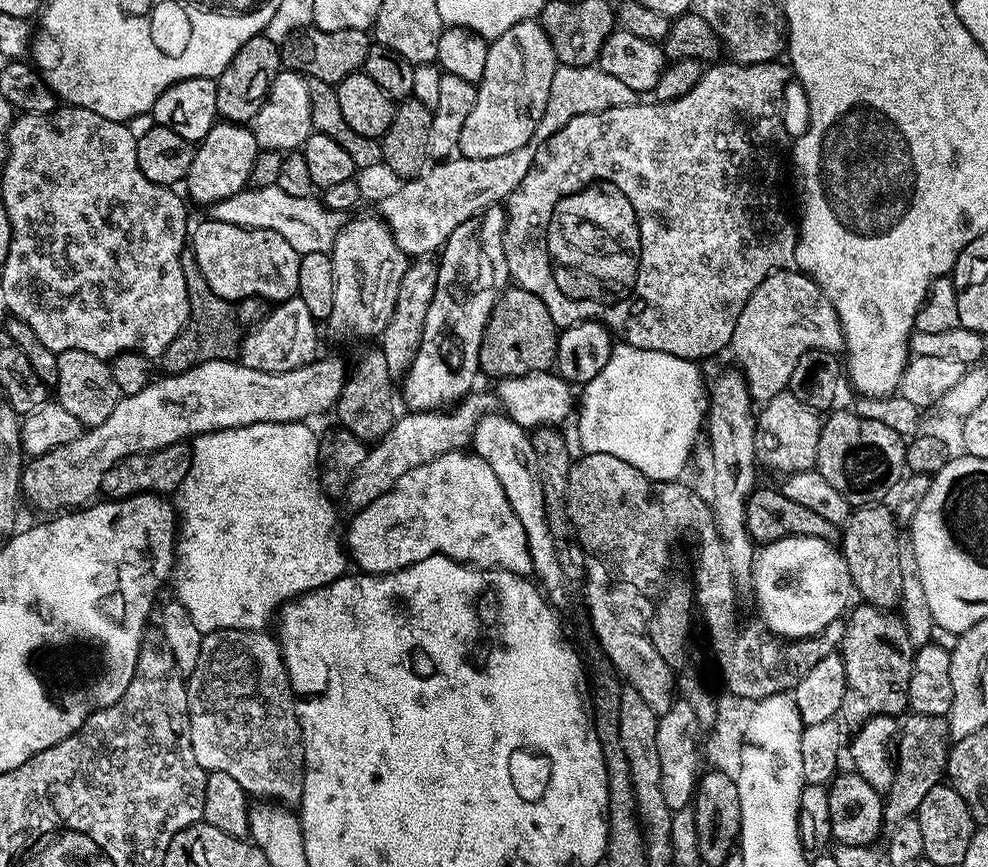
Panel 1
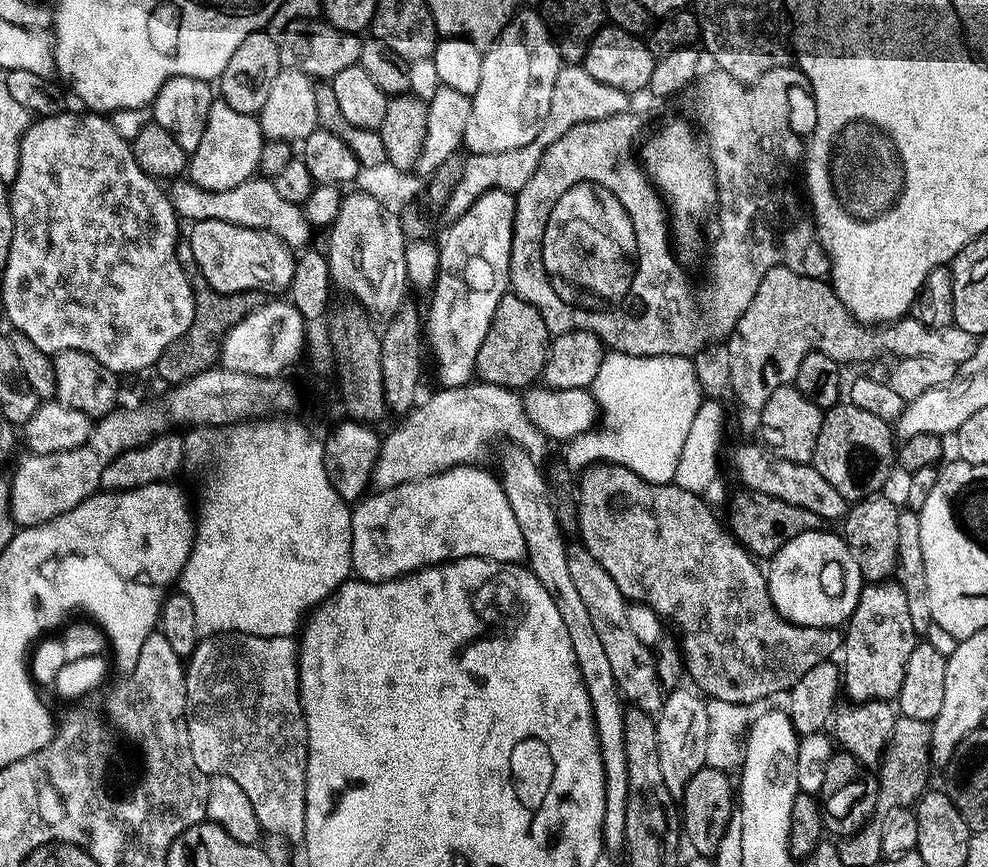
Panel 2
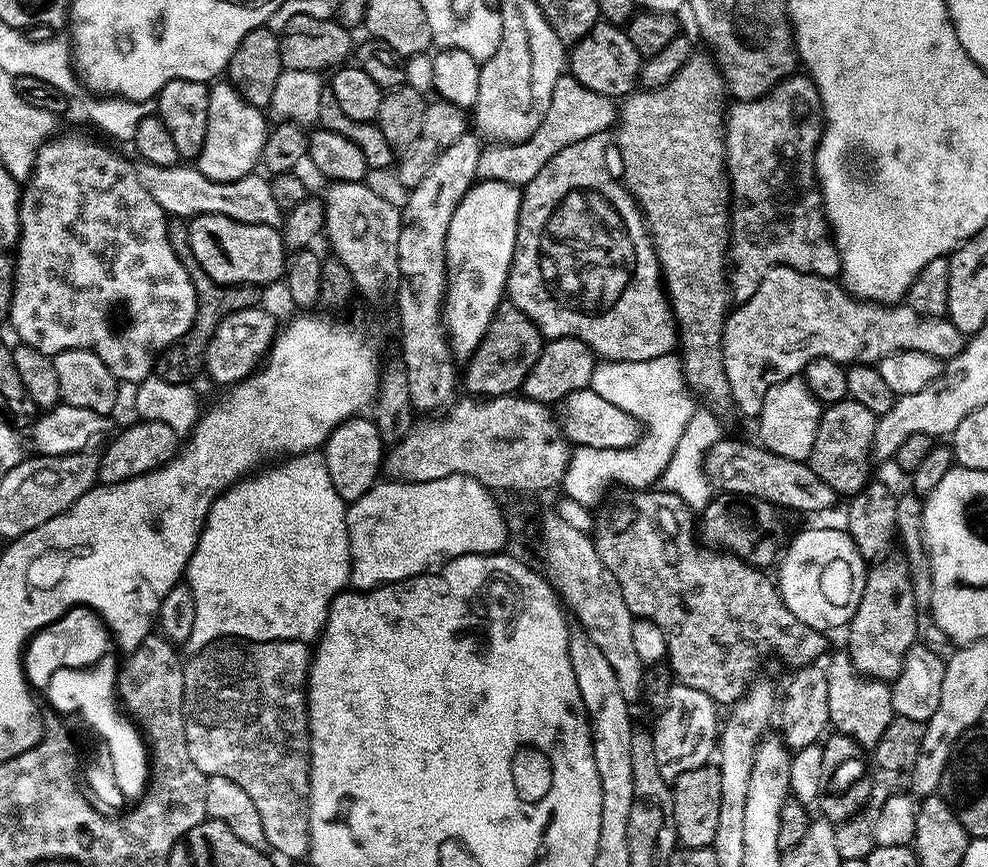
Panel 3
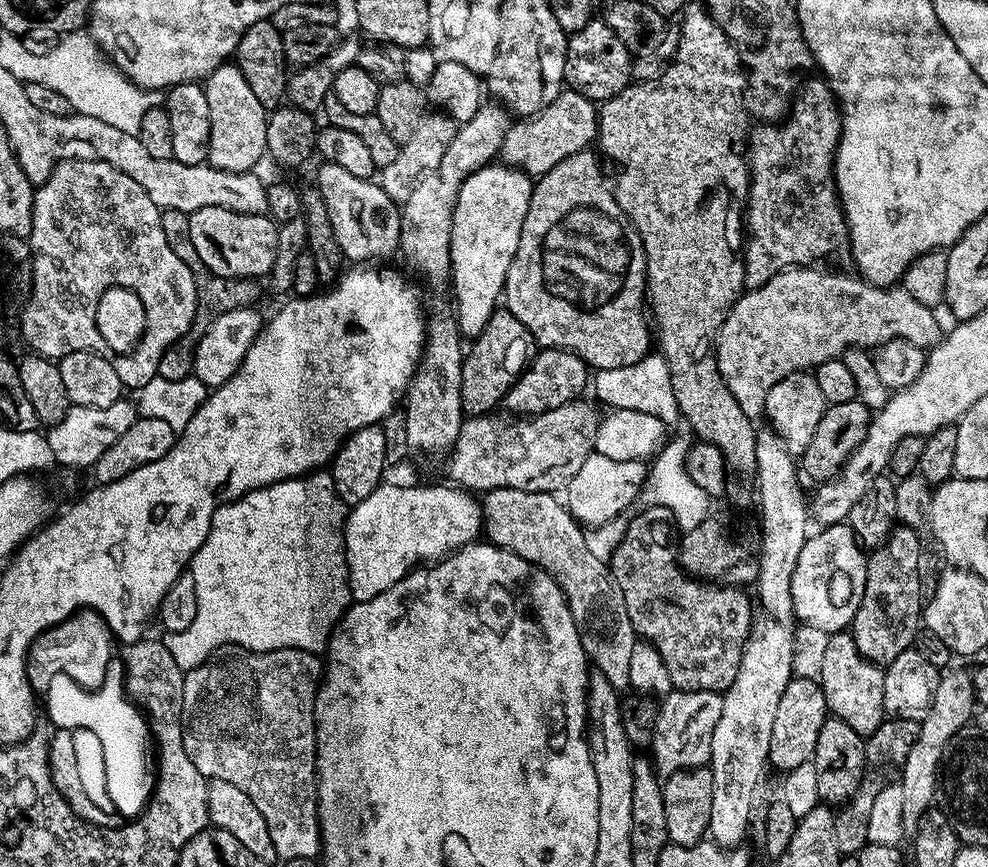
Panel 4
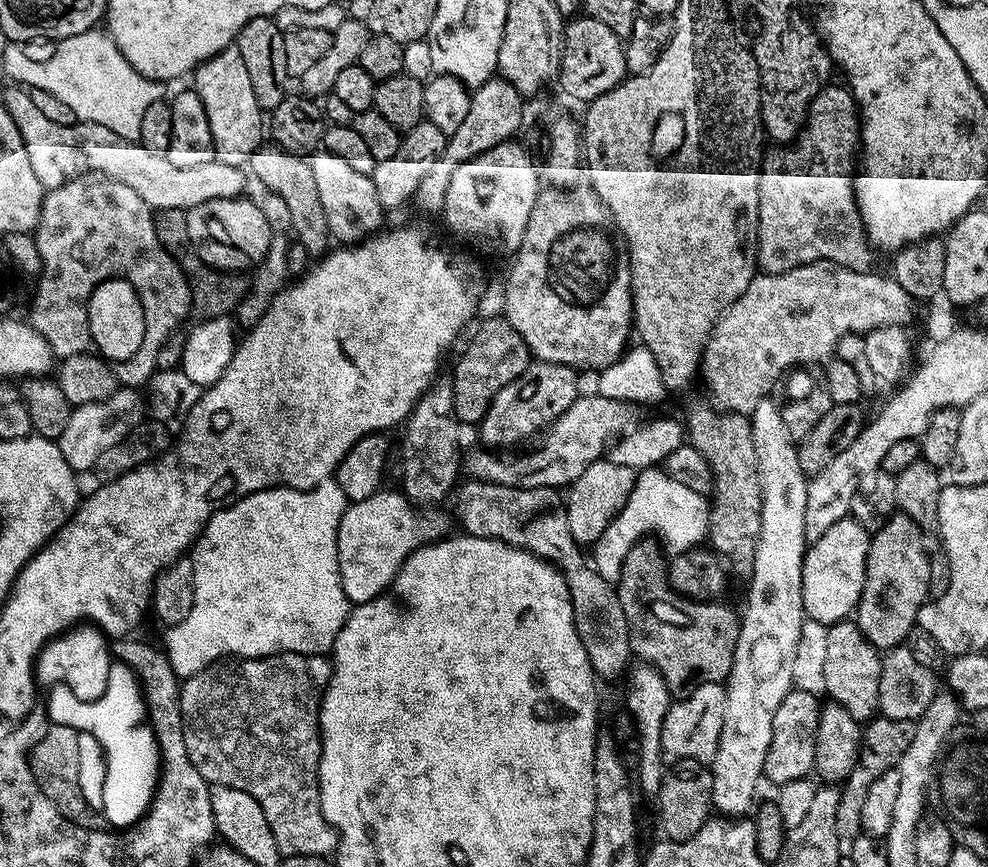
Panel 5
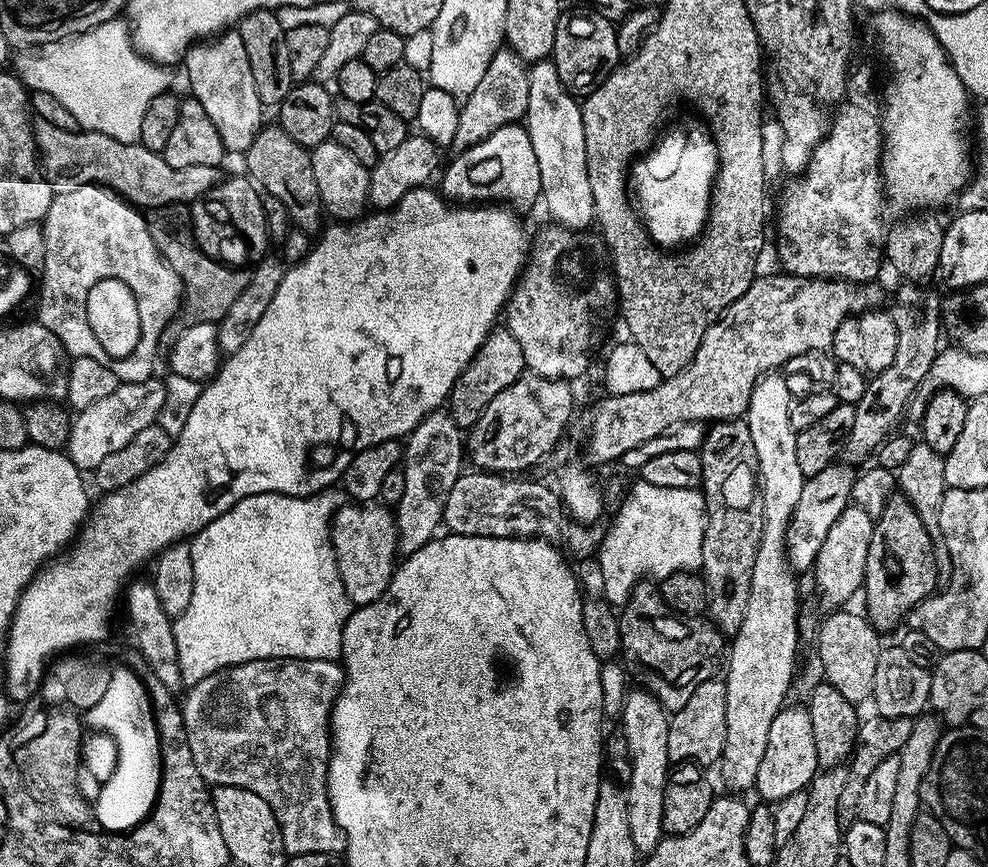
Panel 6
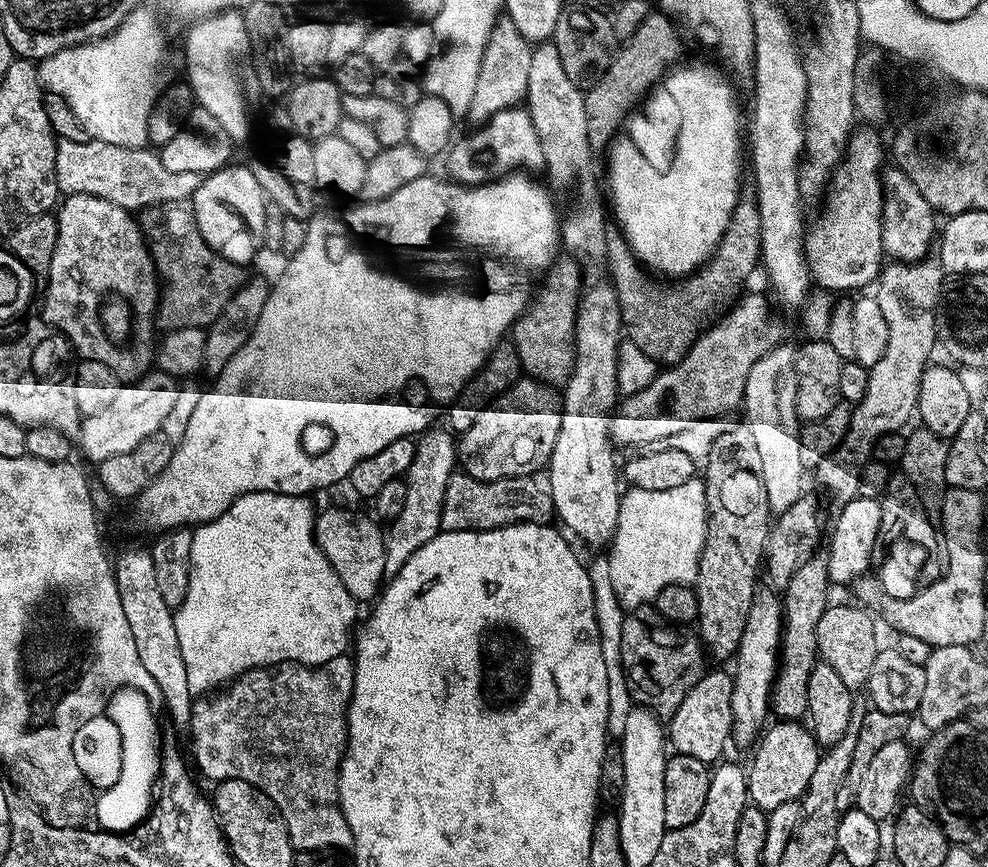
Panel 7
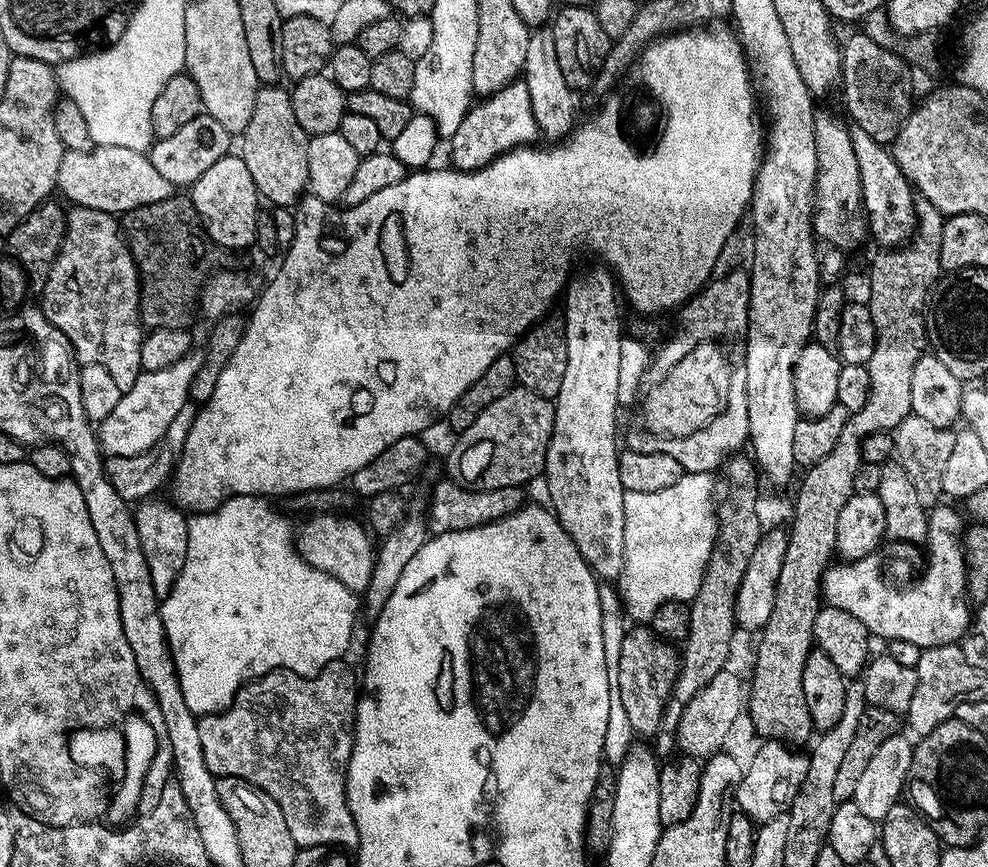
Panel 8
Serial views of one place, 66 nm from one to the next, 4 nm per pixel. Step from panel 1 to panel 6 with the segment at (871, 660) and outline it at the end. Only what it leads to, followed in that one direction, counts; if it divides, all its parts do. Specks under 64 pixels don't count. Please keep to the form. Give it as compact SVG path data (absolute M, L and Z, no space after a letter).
M901 494L889 495L888 500L885 502L884 509L880 516L875 517L872 526L872 537L870 538L870 550L866 554L866 570L864 571L864 583L862 585L862 597L864 596L864 604L866 609L866 615L870 623L875 626L877 632L881 634L887 634L891 628L896 628L902 621L907 617L908 613L912 611L916 605L921 604L924 600L927 600L929 596L933 595L937 591L936 584L936 568L935 568L935 546L934 536L928 533L929 525L924 522L923 518L920 517L916 512L911 502Z

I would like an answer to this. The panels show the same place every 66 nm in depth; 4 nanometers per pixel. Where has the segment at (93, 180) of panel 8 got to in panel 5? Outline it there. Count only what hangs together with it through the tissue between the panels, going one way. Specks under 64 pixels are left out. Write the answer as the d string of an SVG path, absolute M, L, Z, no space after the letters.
M8 86L4 92L3 107L14 118L20 136L34 166L34 175L46 190L62 186L67 180L83 176L85 172L101 172L118 182L126 182L130 190L142 198L149 208L190 209L210 198L234 198L245 195L246 172L216 159L206 166L179 168L169 162L167 155L146 150L135 140L124 140L114 130L97 124L77 122L70 126L58 126L50 122L30 102L28 92L20 86Z

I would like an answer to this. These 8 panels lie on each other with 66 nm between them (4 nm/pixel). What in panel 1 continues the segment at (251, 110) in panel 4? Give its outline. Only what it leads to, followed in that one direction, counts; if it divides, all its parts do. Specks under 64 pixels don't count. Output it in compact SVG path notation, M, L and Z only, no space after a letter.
M213 126L210 134L206 134L206 138L199 141L197 148L200 149L191 153L188 162L186 185L188 184L189 194L198 203L211 206L244 191L252 180L252 167L258 151L251 127Z

